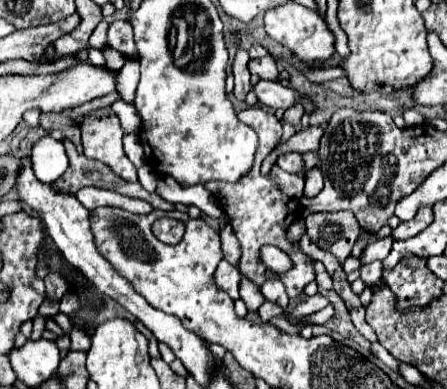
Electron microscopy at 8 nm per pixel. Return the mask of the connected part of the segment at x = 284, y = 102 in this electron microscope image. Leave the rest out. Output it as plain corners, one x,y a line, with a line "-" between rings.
259,80
259,84
253,88
259,102
277,110
277,108
283,108
287,110
289,106
295,106
295,104
301,104
305,108
305,114
315,114
317,110
317,104
313,102
311,96
307,94
301,94
299,90
293,90
289,86
283,86
281,82
269,82
269,80

